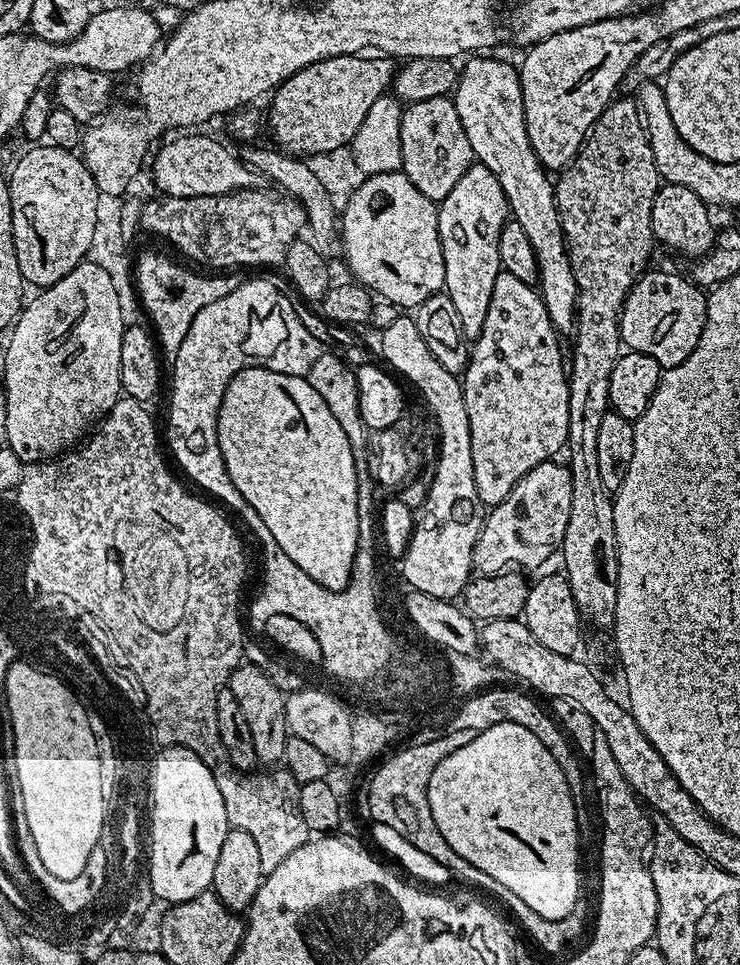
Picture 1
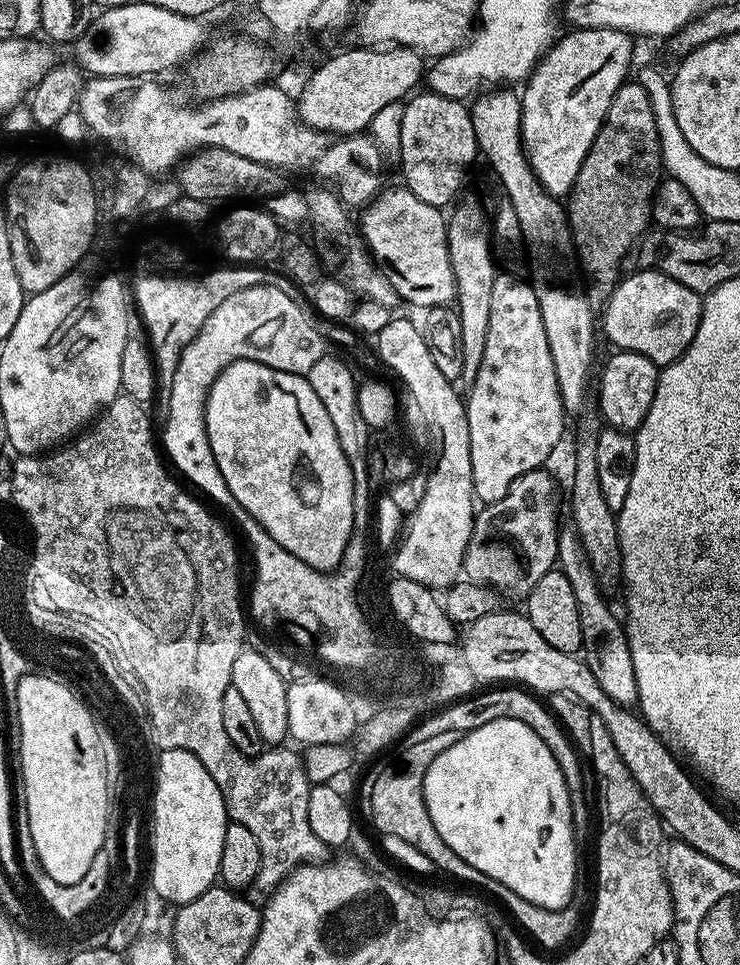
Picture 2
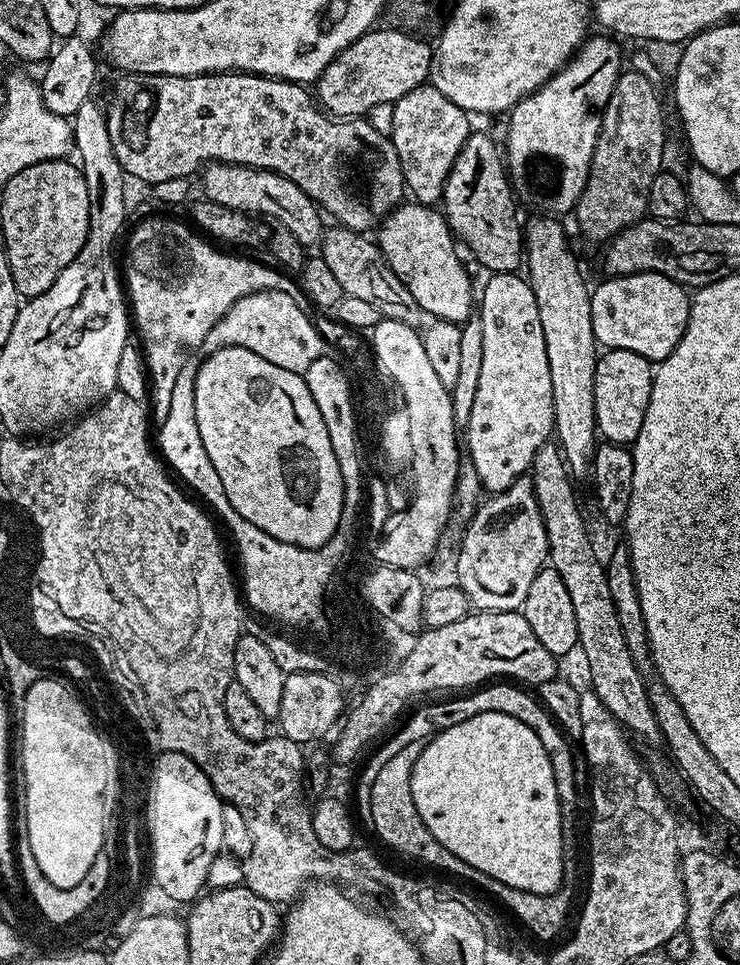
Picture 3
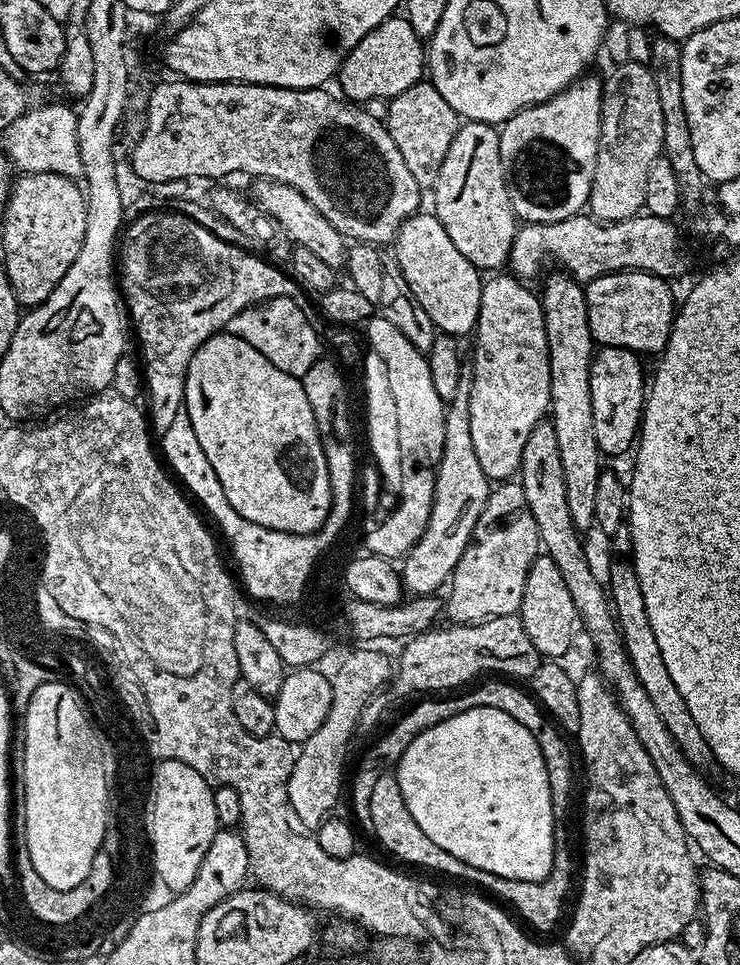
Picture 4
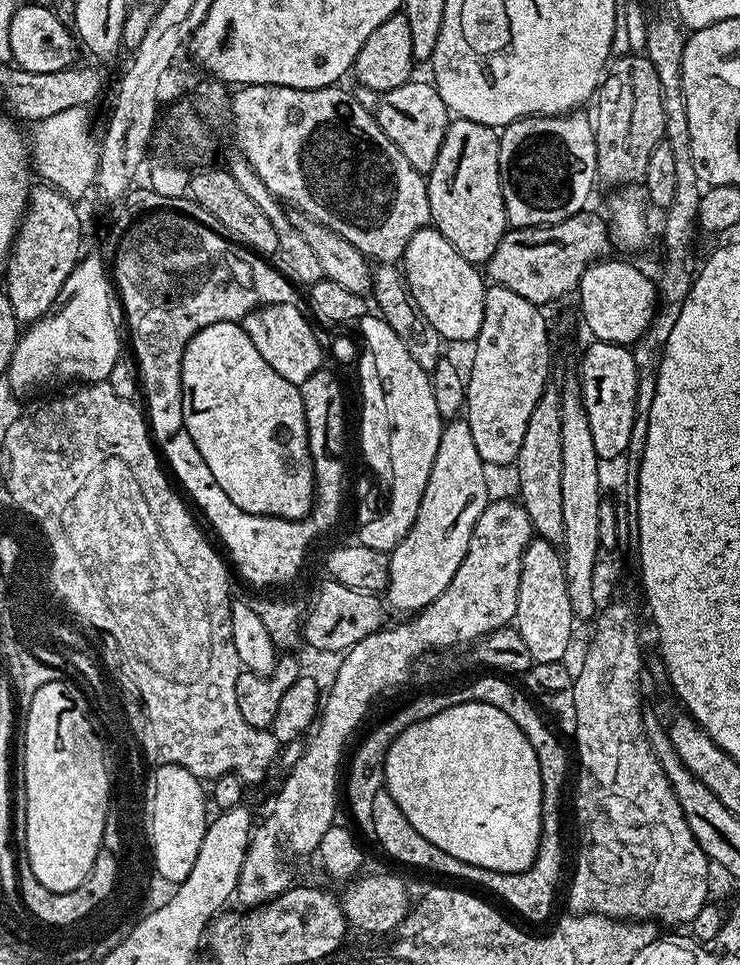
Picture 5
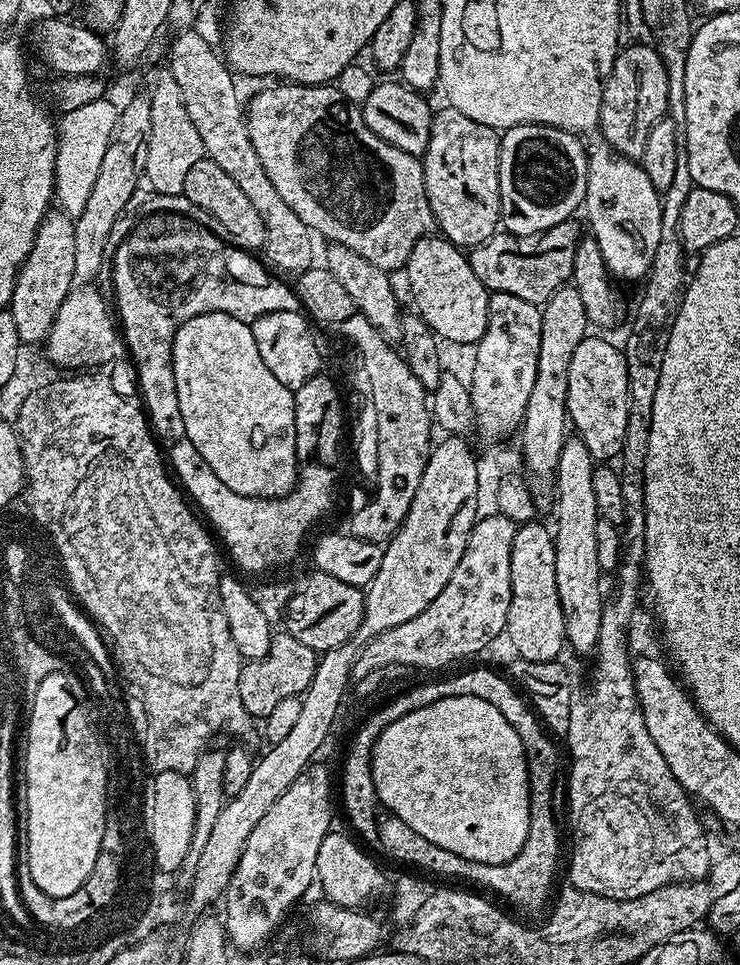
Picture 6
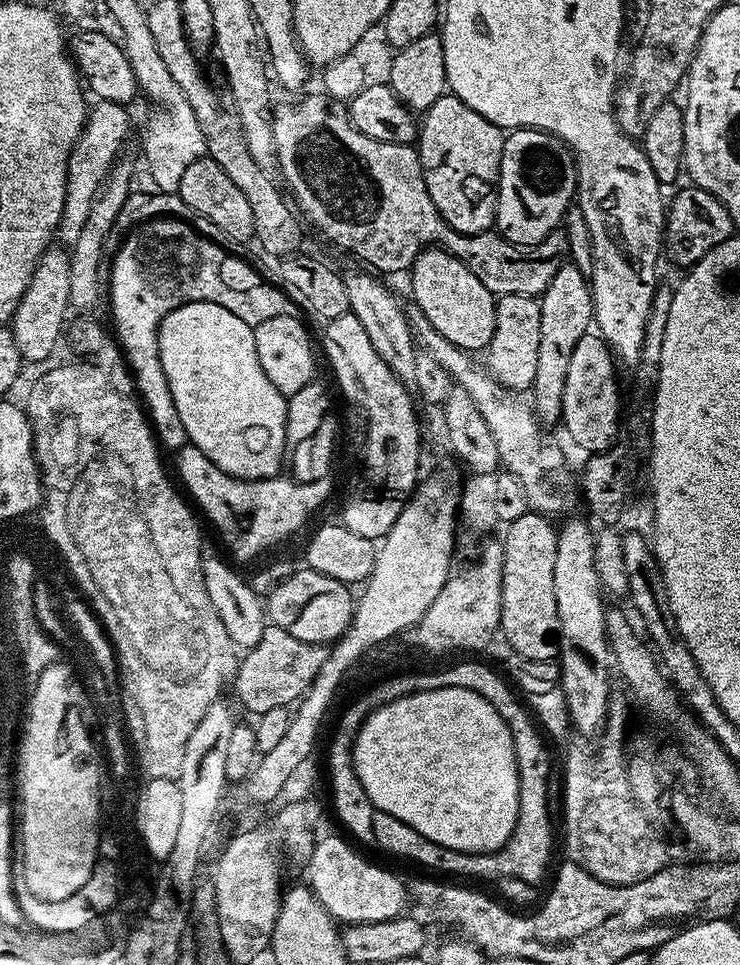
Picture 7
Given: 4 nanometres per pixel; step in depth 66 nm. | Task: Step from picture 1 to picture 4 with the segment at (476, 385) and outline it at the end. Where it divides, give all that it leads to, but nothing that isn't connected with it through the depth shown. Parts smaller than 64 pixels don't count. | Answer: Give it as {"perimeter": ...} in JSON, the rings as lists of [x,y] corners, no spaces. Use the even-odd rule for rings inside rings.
{"perimeter":[[[504,274],[489,275],[492,277],[489,280],[487,277],[480,289],[480,309],[474,329],[476,364],[471,365],[474,382],[470,392],[470,438],[479,464],[492,482],[504,482],[519,473],[526,440],[534,426],[549,415],[552,402],[546,322],[539,295],[532,293],[525,281],[511,274],[500,275]]]}

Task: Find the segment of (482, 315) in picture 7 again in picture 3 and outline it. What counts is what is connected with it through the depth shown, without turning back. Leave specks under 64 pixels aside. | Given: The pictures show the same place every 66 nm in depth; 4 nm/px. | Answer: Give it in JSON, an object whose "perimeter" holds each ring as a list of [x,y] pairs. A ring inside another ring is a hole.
{"perimeter":[[[404,202],[393,210],[379,225],[378,243],[386,262],[398,274],[400,281],[414,294],[421,313],[438,320],[449,320],[458,325],[463,325],[474,312],[474,292],[472,296],[472,280],[456,253],[457,241],[454,239],[448,221],[435,207],[419,202]]]}

